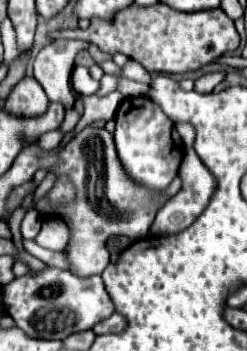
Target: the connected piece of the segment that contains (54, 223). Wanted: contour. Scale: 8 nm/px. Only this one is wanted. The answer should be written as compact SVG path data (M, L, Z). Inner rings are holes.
M45 218L35 242L47 250L61 252L69 242L69 228L61 218Z

